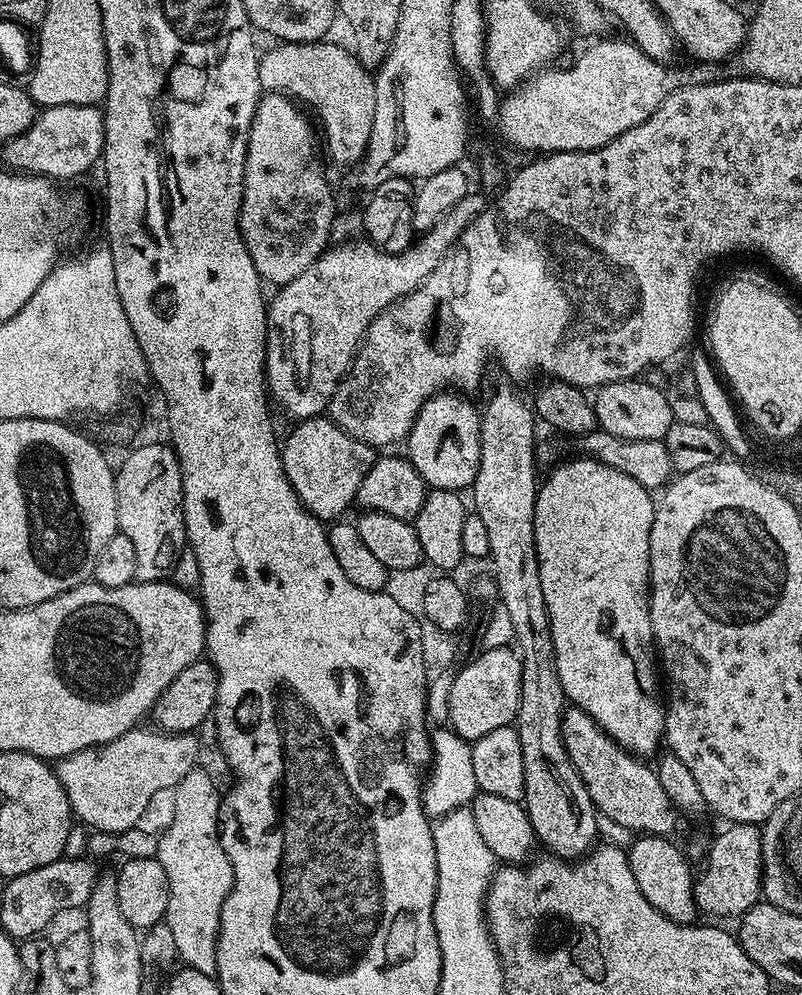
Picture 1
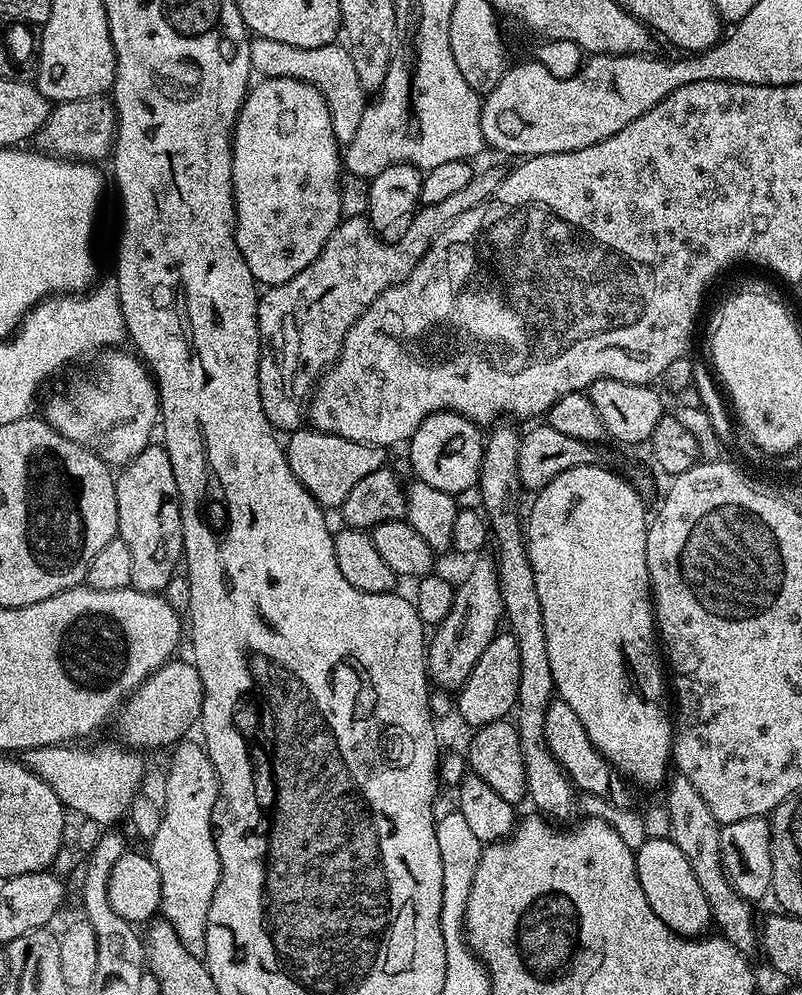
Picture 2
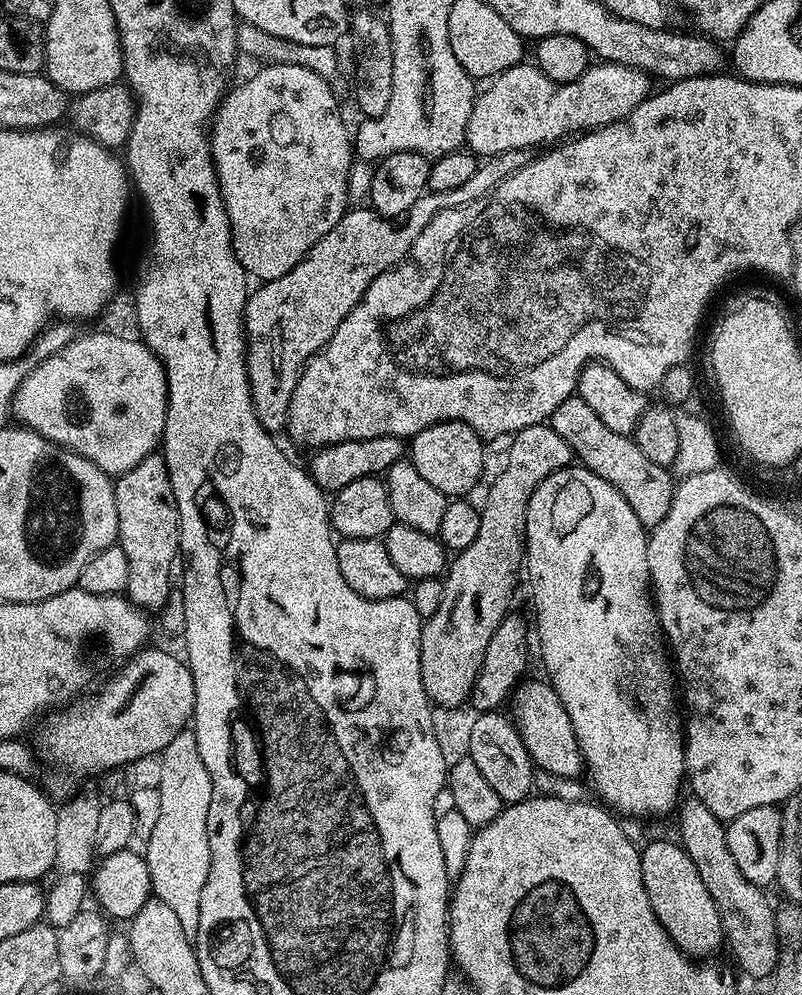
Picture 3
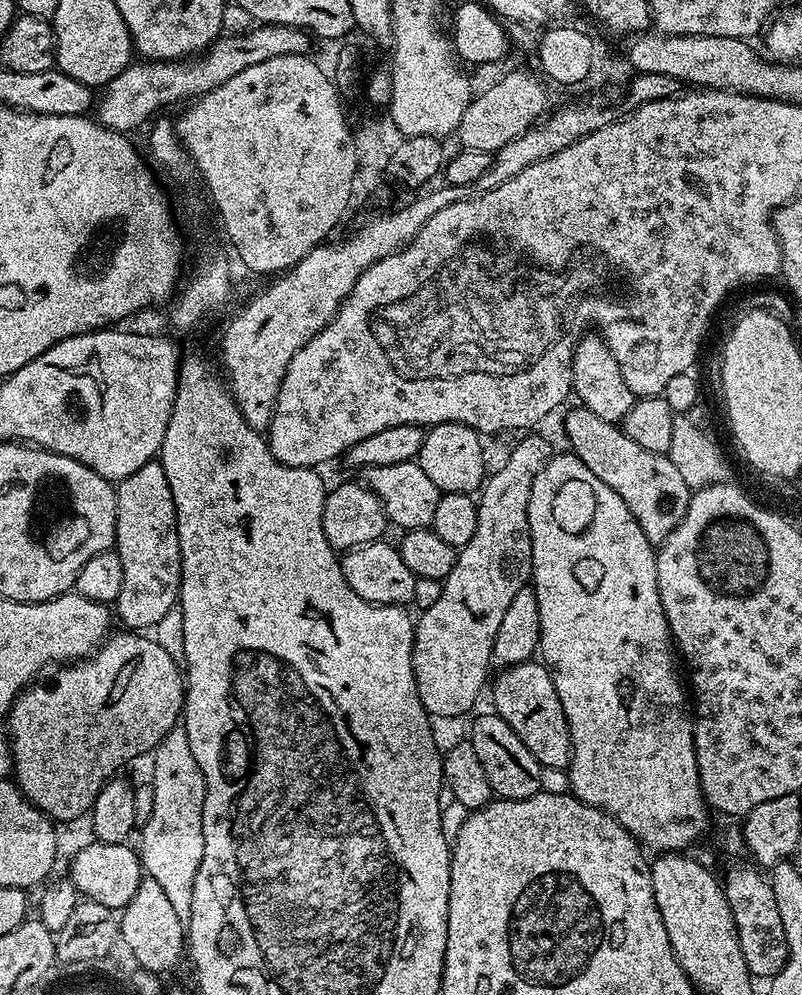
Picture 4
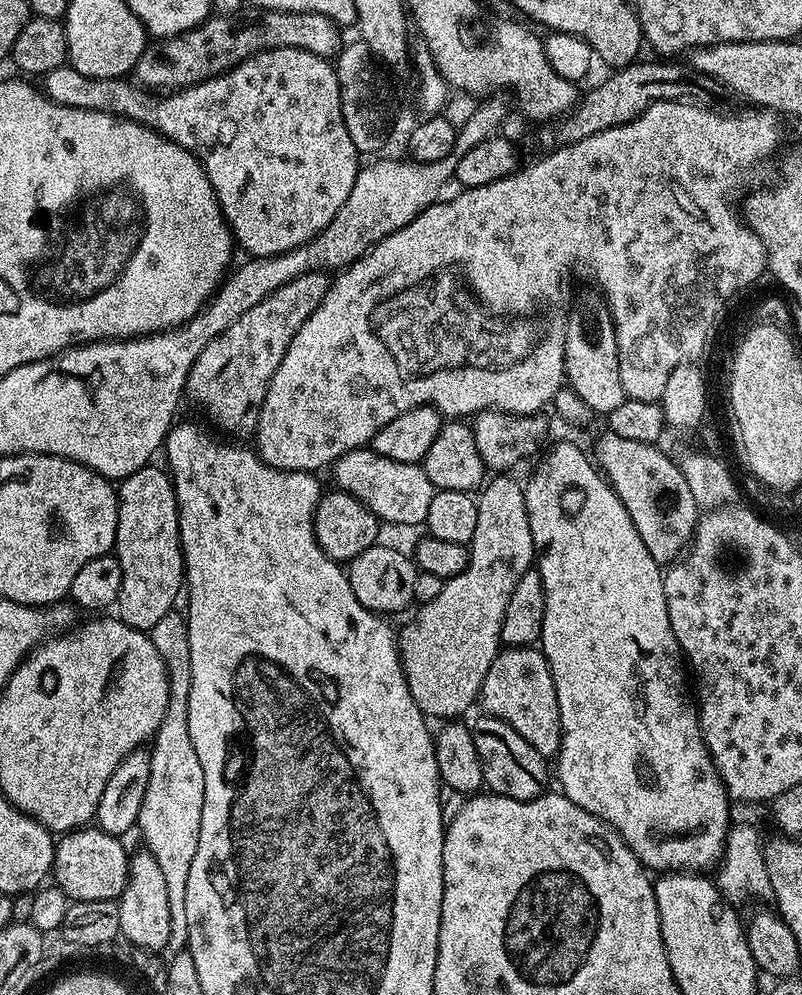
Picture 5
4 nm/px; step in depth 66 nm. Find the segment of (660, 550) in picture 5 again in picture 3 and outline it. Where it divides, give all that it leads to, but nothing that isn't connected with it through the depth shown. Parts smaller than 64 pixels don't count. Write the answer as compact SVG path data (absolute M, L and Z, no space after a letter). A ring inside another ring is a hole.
M578 394L568 396L566 402L562 402L558 410L554 410L550 423L554 434L559 434L569 443L575 459L583 467L598 474L598 478L610 482L610 486L614 486L614 490L618 490L622 498L626 498L630 510L638 514L645 529L655 528L656 524L666 518L676 493L676 484L674 479L672 480L673 473L658 466L658 462L650 462L650 458L646 458L642 450L638 450L632 436L623 436L610 430L610 426L606 426L606 422L602 422L602 418L598 418L598 414L594 414L594 409L586 402L582 402Z

